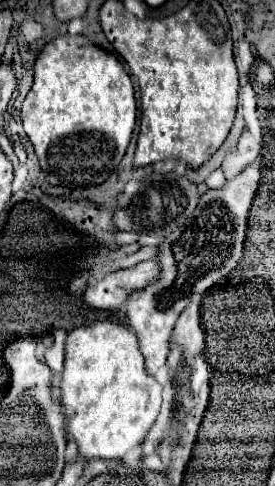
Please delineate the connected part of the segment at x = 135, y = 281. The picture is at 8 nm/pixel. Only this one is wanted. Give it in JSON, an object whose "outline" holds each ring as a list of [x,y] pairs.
{"outline":[[[142,261],[130,269],[116,271],[106,275],[104,279],[94,279],[88,283],[84,291],[84,303],[92,309],[118,309],[126,303],[126,297],[132,291],[144,289],[150,281],[158,277],[158,265],[150,261]]]}

